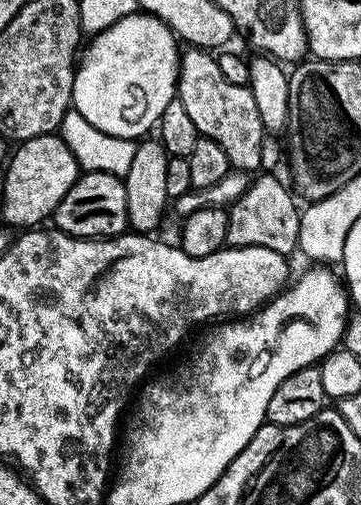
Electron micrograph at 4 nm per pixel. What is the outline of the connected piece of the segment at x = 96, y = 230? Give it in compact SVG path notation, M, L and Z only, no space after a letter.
M82 172L77 182L63 195L59 207L53 212L52 224L62 233L72 237L104 239L120 237L126 232L129 216L127 215L127 187L124 180L114 173Z

